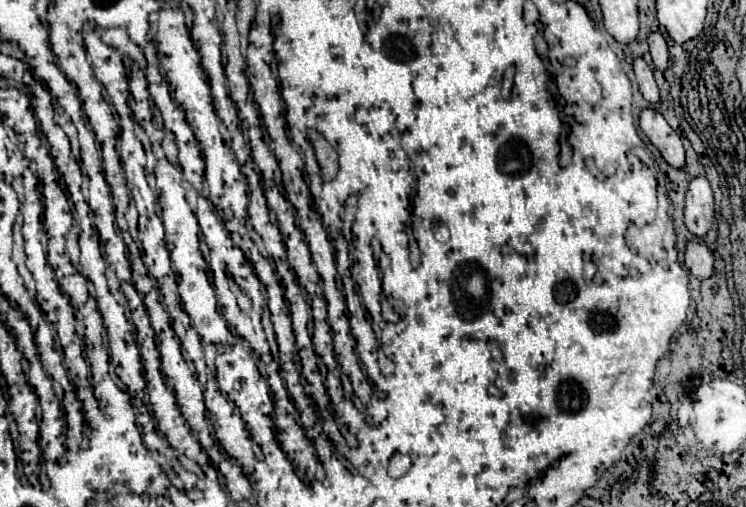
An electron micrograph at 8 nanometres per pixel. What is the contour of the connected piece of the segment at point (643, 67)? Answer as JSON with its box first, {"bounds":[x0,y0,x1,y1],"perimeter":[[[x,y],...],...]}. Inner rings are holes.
{"bounds":[633,59,659,103],"perimeter":[[[635,59],[633,71],[635,71],[635,77],[637,77],[637,85],[639,85],[641,95],[649,103],[657,103],[659,101],[659,89],[657,89],[657,83],[655,83],[655,77],[653,77],[651,67],[643,59]]]}

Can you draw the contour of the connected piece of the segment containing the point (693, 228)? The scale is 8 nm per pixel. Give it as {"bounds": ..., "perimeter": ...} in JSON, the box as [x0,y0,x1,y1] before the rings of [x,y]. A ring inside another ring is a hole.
{"bounds":[685,177,715,237],"perimeter":[[[695,177],[691,179],[685,195],[685,225],[693,235],[703,237],[711,229],[713,221],[715,209],[711,185],[705,177]]]}

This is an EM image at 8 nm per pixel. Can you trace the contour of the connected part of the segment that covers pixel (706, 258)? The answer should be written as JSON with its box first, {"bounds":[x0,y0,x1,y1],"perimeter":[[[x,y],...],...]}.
{"bounds":[683,241,713,279],"perimeter":[[[695,241],[687,243],[683,263],[697,279],[707,279],[713,275],[713,253],[701,243]]]}

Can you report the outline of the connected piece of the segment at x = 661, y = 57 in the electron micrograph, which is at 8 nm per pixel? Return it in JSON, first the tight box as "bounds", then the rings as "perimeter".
{"bounds":[647,31,669,71],"perimeter":[[[659,31],[655,33],[649,33],[647,37],[647,43],[649,43],[649,53],[651,53],[651,59],[655,63],[655,67],[659,71],[667,69],[667,61],[669,61],[669,55],[667,55],[667,43],[663,39],[663,35]]]}

